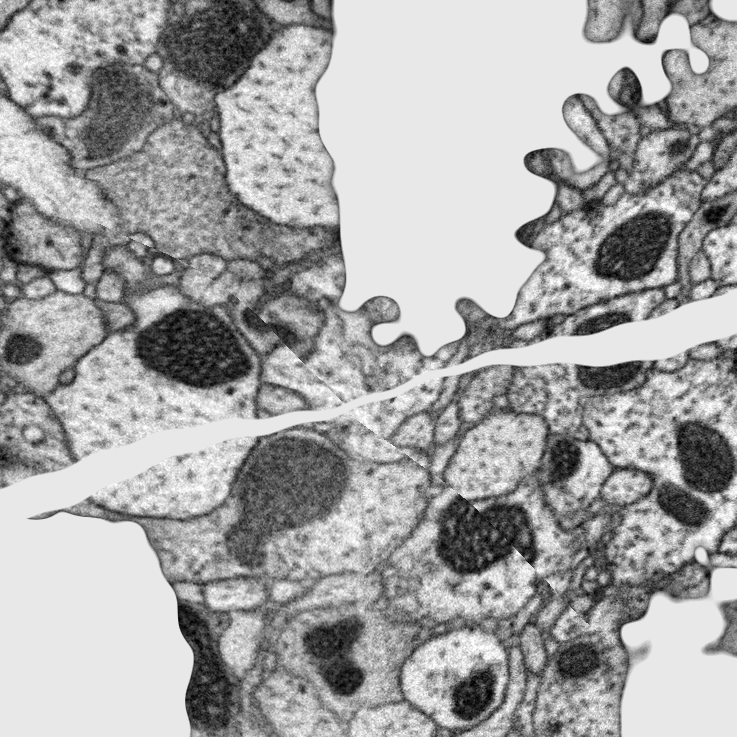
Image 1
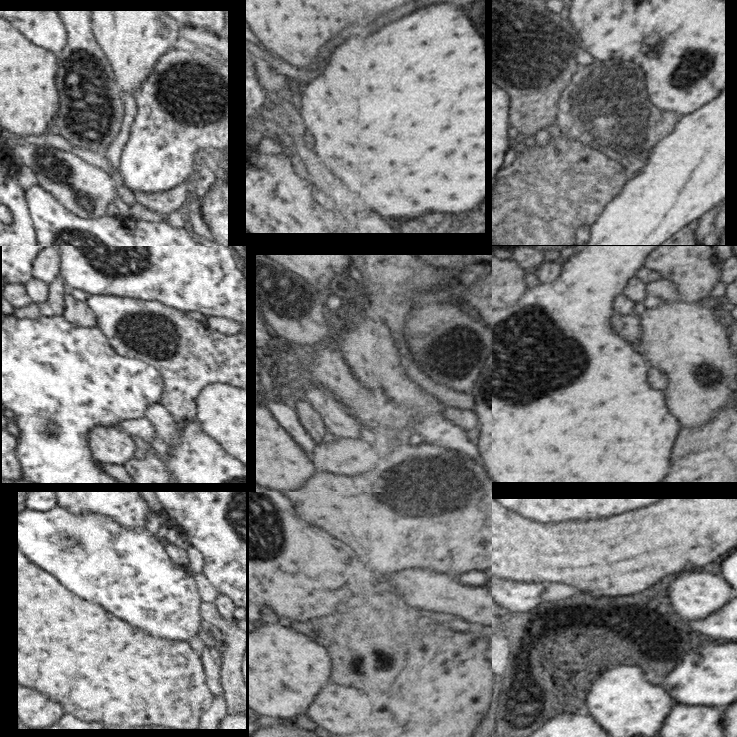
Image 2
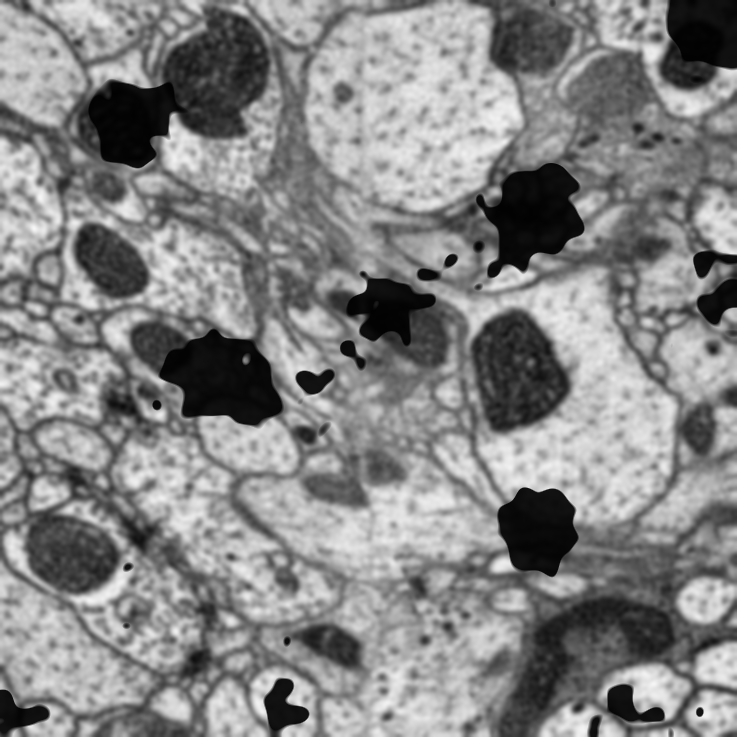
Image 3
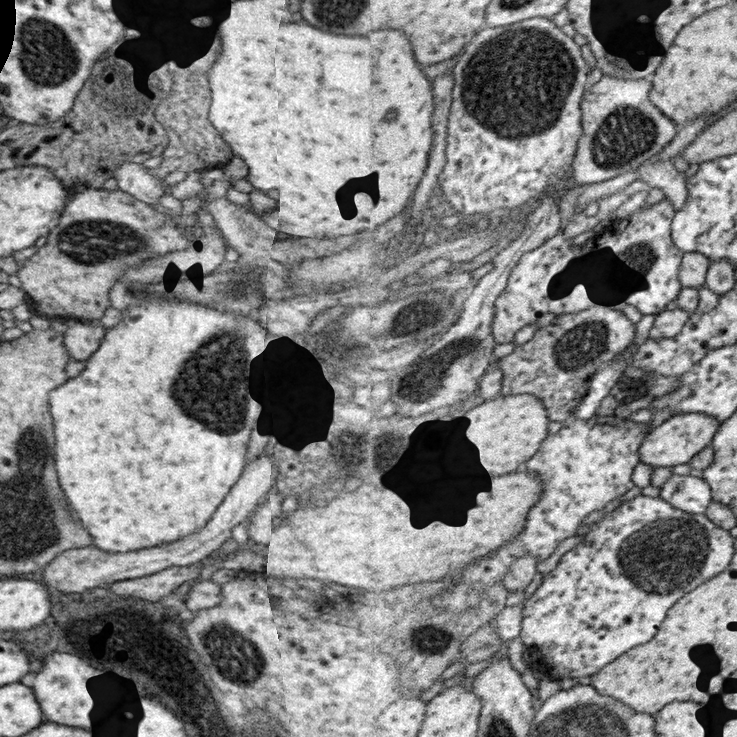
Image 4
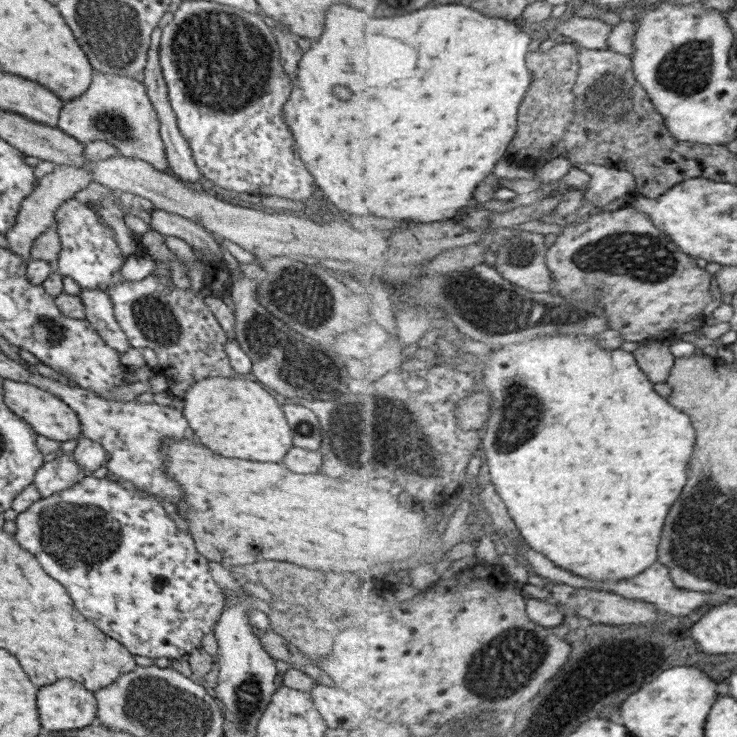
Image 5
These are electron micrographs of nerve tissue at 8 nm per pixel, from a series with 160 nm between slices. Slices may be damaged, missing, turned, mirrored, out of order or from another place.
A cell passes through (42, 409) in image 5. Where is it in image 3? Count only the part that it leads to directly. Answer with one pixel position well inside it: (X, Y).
(80, 447)

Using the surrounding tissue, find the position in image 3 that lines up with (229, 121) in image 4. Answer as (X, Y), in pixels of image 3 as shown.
(503, 126)

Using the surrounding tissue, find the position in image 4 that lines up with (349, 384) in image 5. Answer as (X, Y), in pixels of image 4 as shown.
(387, 400)

